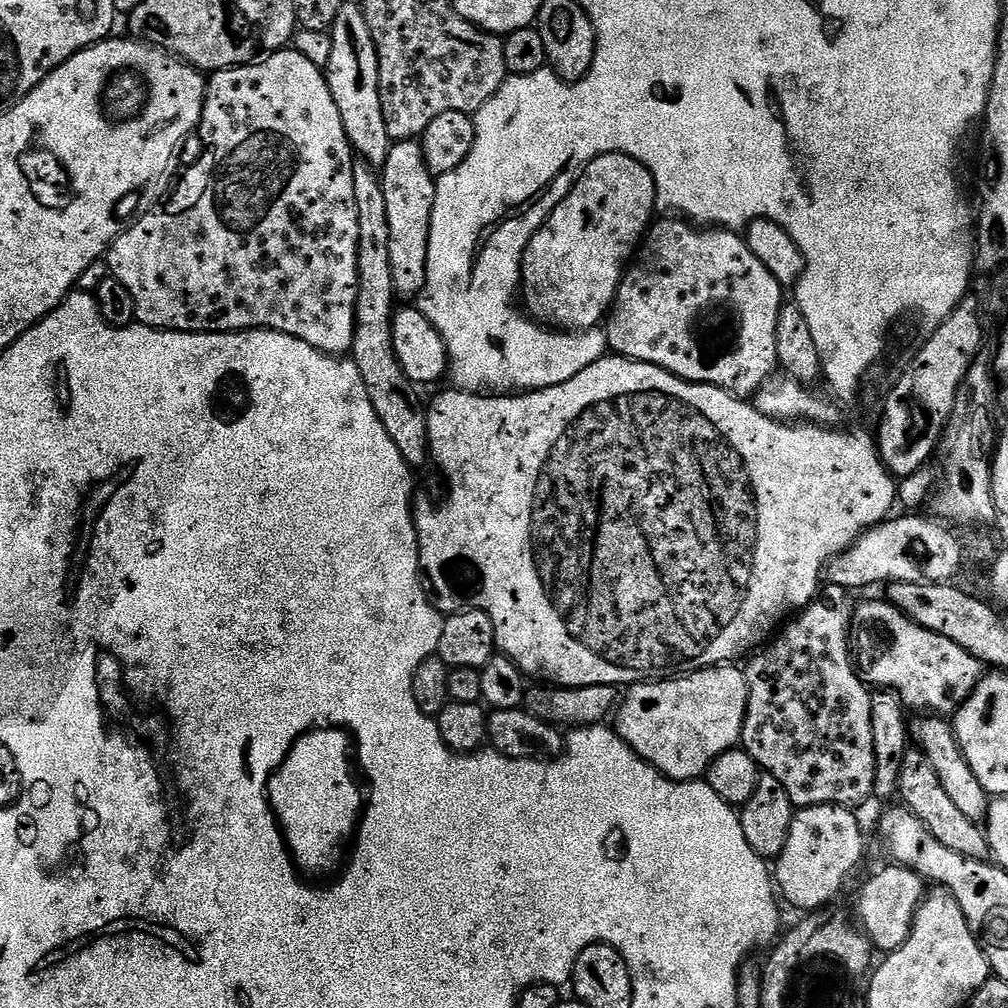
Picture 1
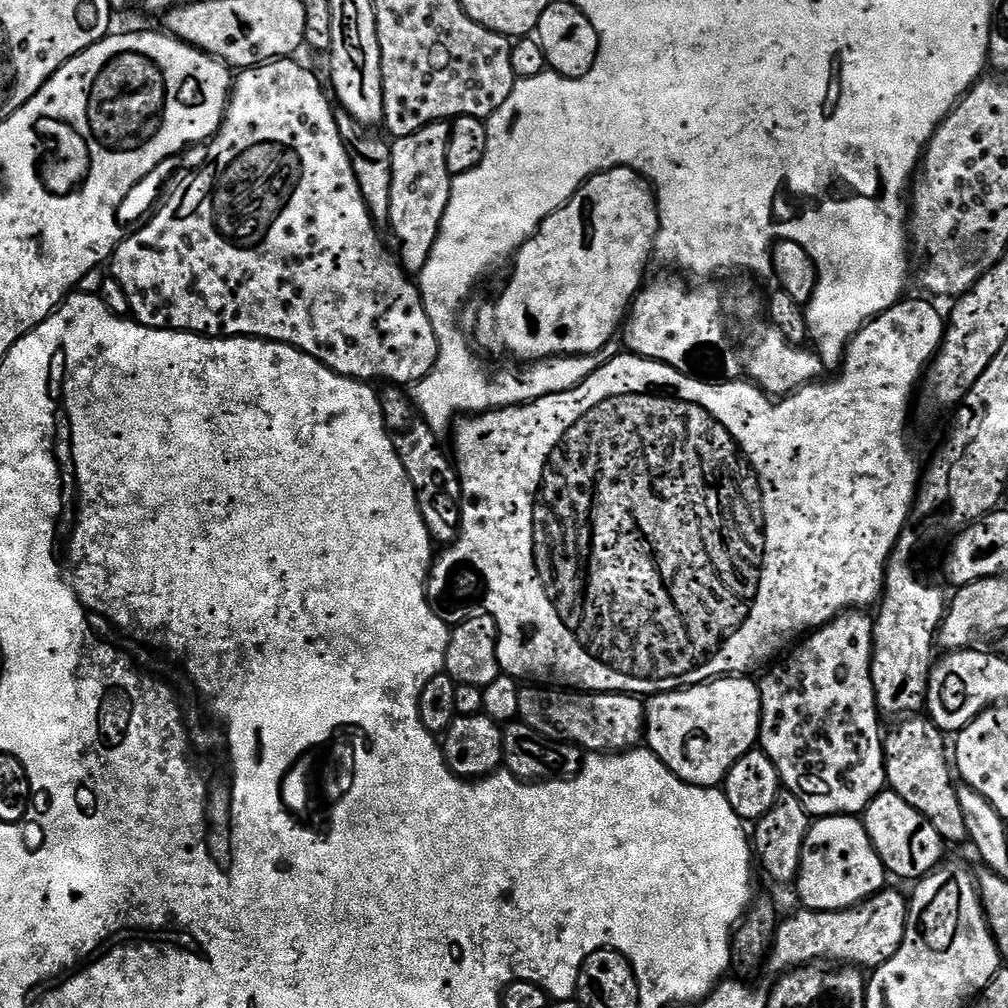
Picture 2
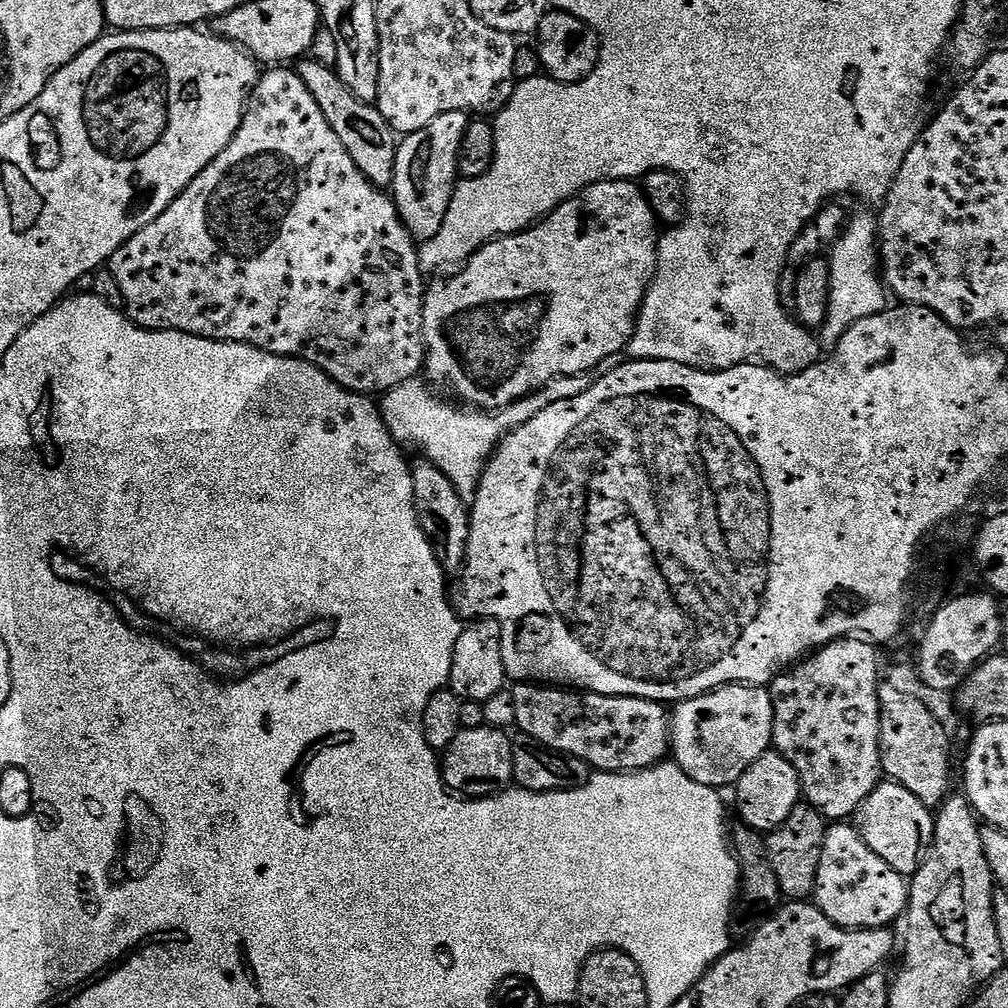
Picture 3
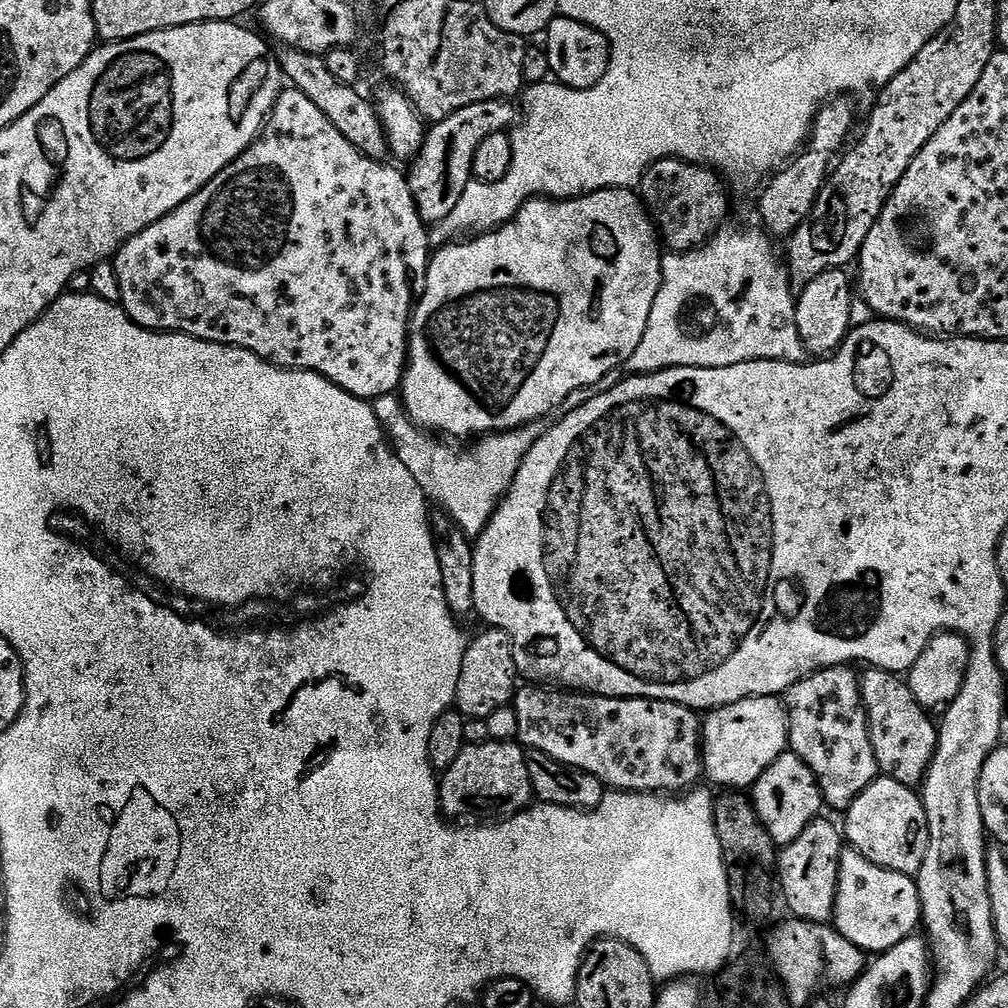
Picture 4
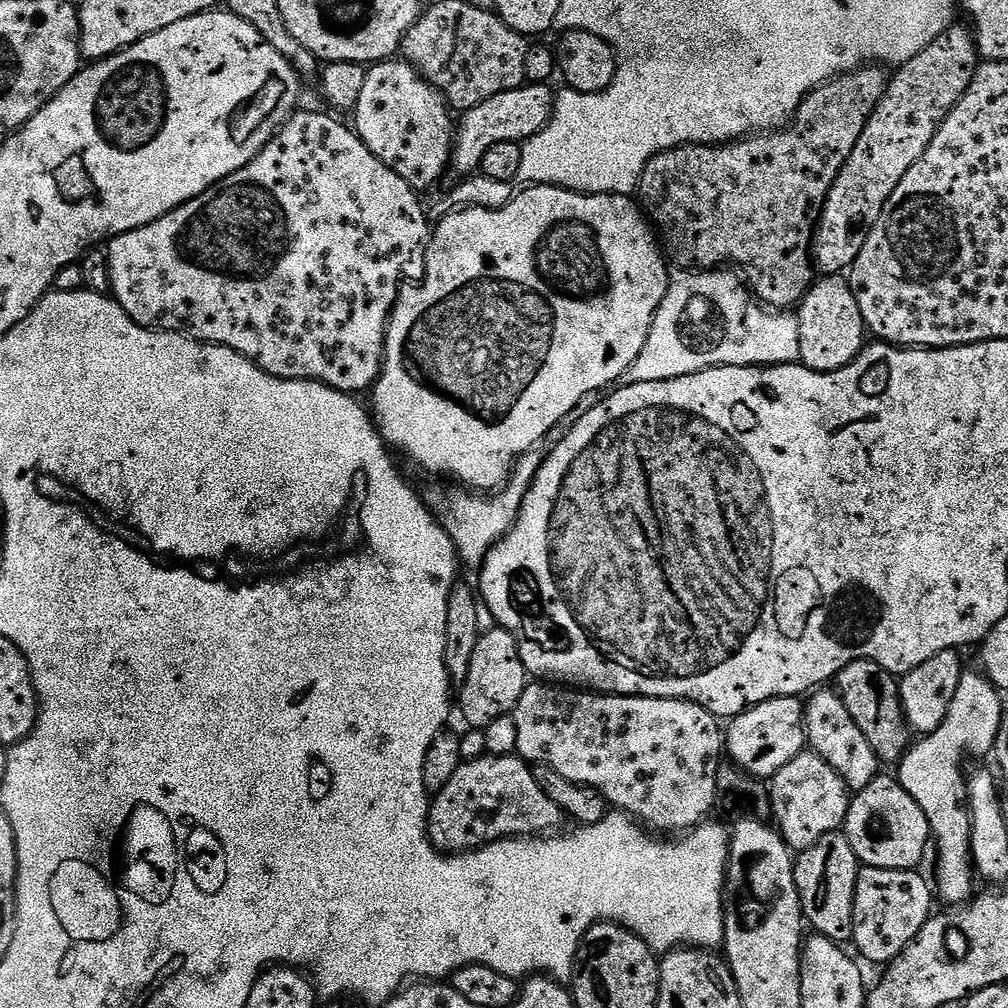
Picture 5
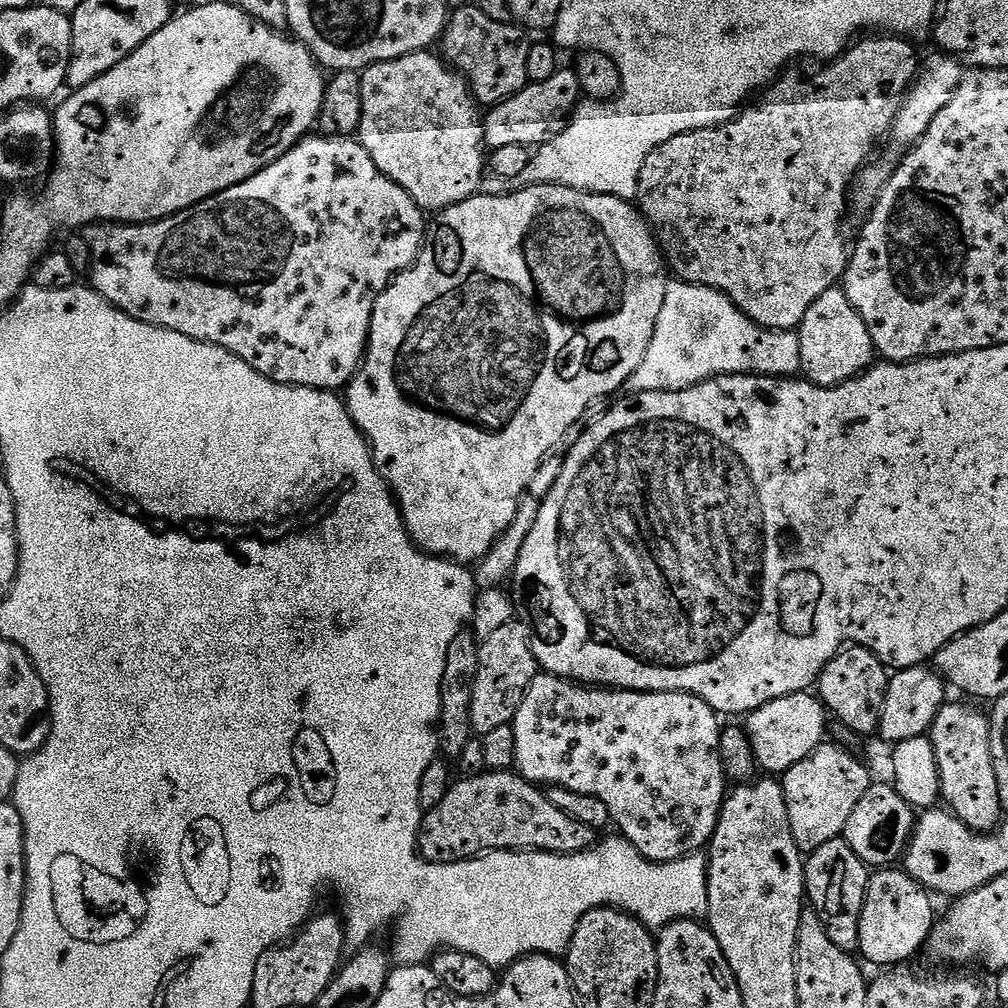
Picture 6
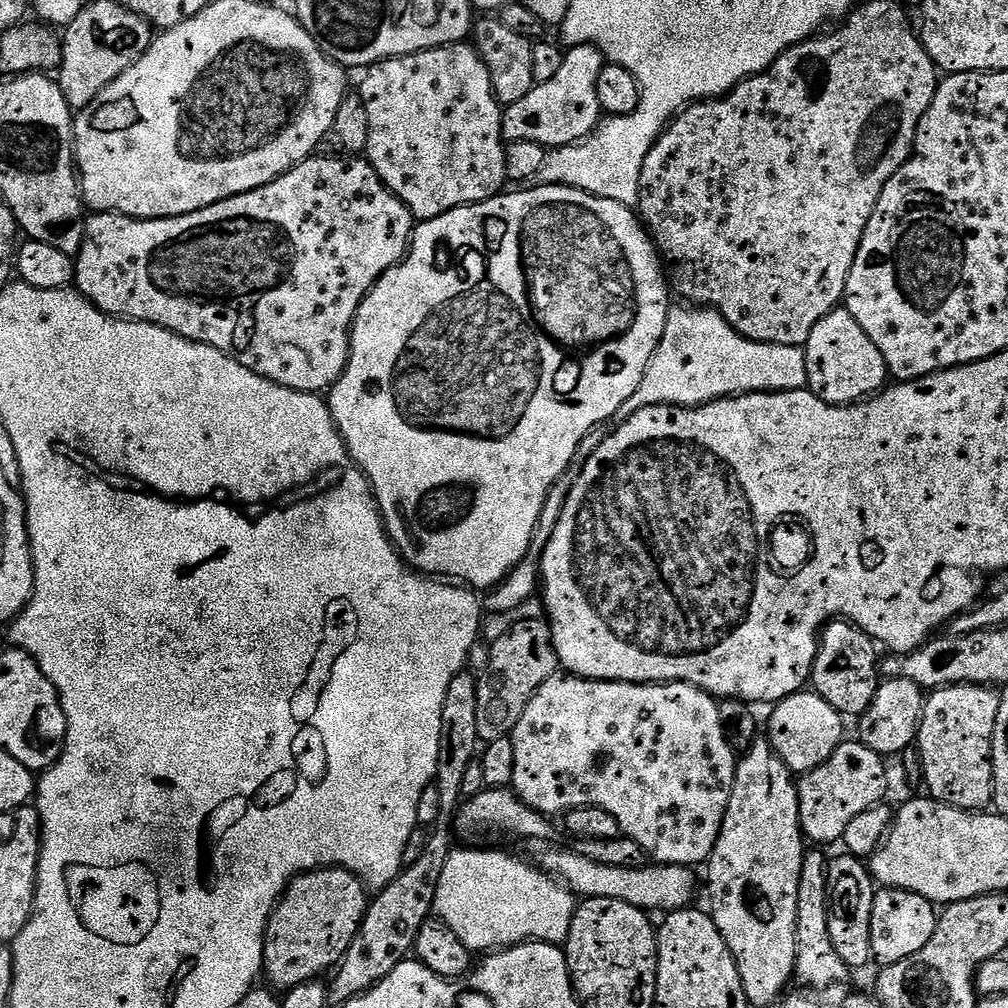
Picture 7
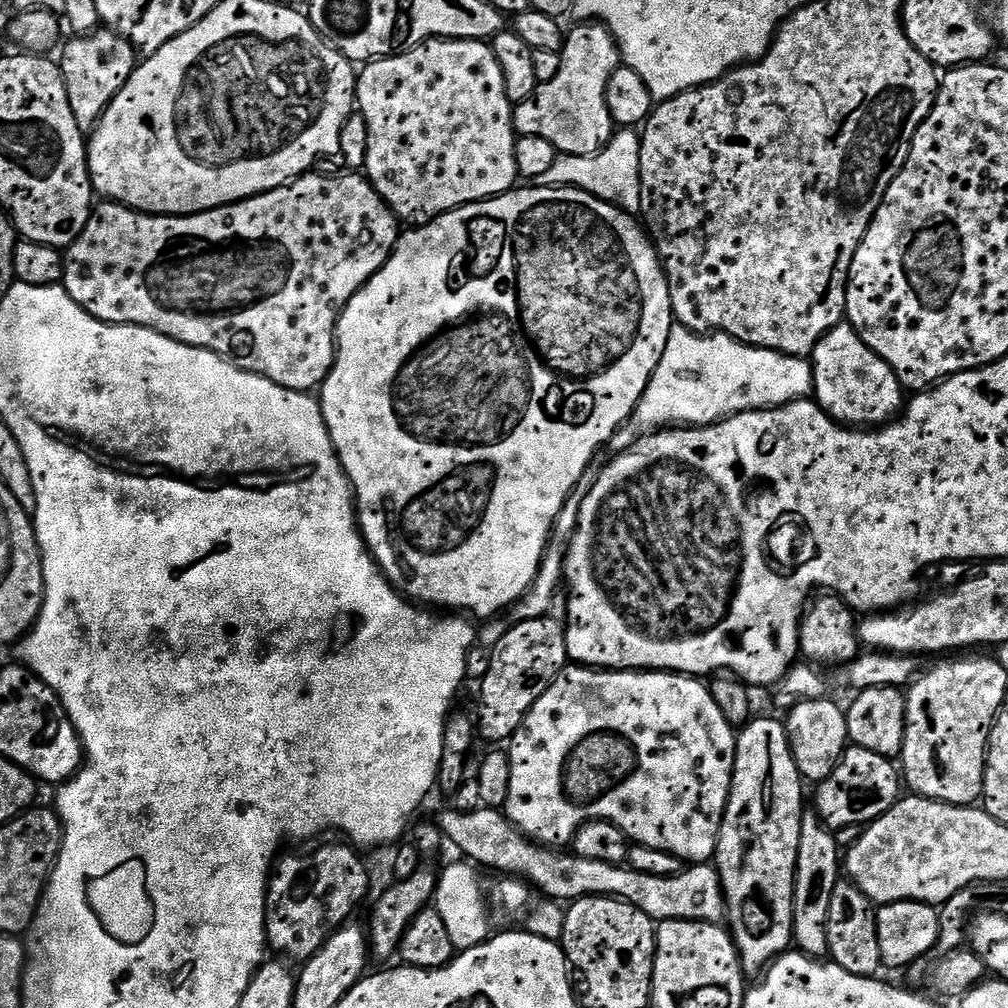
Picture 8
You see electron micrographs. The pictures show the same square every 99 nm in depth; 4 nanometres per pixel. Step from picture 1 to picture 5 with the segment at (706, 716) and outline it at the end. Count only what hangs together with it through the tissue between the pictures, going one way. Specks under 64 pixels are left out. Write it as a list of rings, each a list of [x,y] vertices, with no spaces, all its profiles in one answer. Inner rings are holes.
[[[776,696],[761,704],[746,708],[740,716],[731,717],[726,728],[726,756],[743,772],[757,778],[770,778],[790,758],[805,751],[804,704],[794,696]]]

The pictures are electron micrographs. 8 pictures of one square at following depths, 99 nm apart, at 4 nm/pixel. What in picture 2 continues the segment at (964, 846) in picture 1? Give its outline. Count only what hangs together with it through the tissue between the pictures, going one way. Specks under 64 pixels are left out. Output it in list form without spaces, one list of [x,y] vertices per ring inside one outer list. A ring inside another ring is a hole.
[[[913,714],[901,719],[897,728],[887,729],[884,736],[884,769],[888,775],[887,787],[899,798],[914,807],[949,845],[968,840],[962,806],[958,802],[957,777],[950,759],[950,744],[931,718]]]

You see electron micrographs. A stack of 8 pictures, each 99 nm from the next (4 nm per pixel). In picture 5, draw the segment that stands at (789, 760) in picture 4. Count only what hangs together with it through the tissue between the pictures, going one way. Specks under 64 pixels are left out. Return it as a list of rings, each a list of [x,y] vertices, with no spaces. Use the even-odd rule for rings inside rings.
[[[811,750],[799,752],[782,770],[770,777],[768,800],[772,803],[772,820],[780,836],[799,854],[814,846],[818,838],[843,829],[850,803],[850,789],[846,782],[822,757]]]

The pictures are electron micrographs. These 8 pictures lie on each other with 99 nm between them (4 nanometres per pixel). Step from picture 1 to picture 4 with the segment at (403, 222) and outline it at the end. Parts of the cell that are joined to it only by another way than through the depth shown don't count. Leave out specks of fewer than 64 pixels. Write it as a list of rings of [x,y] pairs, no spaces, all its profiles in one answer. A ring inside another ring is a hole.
[[[511,99],[474,102],[470,106],[462,106],[462,110],[454,110],[454,114],[450,114],[444,120],[435,121],[425,131],[420,152],[415,160],[411,161],[409,168],[412,169],[407,169],[406,172],[416,212],[424,219],[425,225],[440,224],[454,210],[454,206],[458,206],[458,198],[462,198],[462,190],[466,190],[466,186],[474,179],[472,175],[474,150],[478,150],[478,146],[482,144],[482,138],[490,134],[508,132],[517,123],[518,108],[517,105],[515,108],[512,104],[515,103]]]

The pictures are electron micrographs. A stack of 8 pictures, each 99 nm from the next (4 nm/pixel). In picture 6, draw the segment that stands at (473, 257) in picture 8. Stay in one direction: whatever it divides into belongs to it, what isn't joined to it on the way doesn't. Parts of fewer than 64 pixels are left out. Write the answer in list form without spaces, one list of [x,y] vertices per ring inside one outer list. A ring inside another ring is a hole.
[[[530,184],[516,191],[520,192],[509,191],[503,196],[493,196],[491,194],[471,196],[466,202],[445,208],[443,212],[433,219],[436,220],[433,224],[431,221],[427,225],[424,234],[424,246],[420,249],[420,256],[416,259],[416,263],[408,271],[401,272],[388,285],[387,290],[380,295],[378,302],[374,306],[372,325],[368,335],[368,350],[364,363],[360,365],[359,372],[352,377],[352,381],[349,382],[346,389],[348,413],[352,415],[352,421],[360,427],[360,432],[365,440],[368,441],[368,446],[372,450],[372,460],[376,463],[376,468],[380,472],[382,479],[391,488],[396,503],[400,505],[400,513],[404,515],[404,525],[409,536],[416,543],[417,548],[421,552],[427,552],[429,556],[442,556],[465,566],[472,566],[483,560],[492,547],[495,546],[497,540],[504,535],[505,530],[511,526],[518,514],[520,499],[528,491],[534,474],[538,474],[544,459],[553,455],[559,449],[556,447],[563,442],[564,435],[587,414],[588,407],[595,400],[600,400],[603,396],[608,396],[611,392],[618,391],[619,388],[623,389],[627,385],[630,374],[634,374],[634,370],[638,370],[642,358],[646,358],[646,350],[650,346],[650,338],[654,338],[658,314],[662,314],[662,302],[666,298],[666,290],[670,283],[670,276],[666,271],[666,260],[662,255],[662,249],[654,235],[653,229],[648,221],[640,215],[639,207],[632,205],[631,208],[628,205],[631,203],[627,199],[619,196],[597,196],[595,192],[579,192],[573,188],[558,186],[557,184]]]

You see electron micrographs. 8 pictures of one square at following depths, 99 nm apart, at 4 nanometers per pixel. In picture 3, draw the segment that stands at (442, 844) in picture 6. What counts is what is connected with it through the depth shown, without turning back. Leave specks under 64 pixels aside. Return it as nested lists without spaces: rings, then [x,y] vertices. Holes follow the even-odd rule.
[[[461,728],[460,732],[450,742],[450,746],[442,752],[442,775],[444,786],[449,792],[459,794],[464,798],[479,798],[494,796],[503,792],[513,783],[514,754],[512,753],[513,737],[503,728]]]

